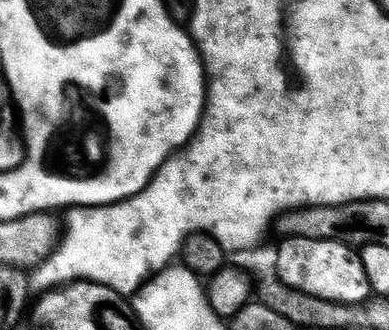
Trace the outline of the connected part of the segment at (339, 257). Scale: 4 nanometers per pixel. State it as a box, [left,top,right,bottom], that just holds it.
[276,236,372,304]

